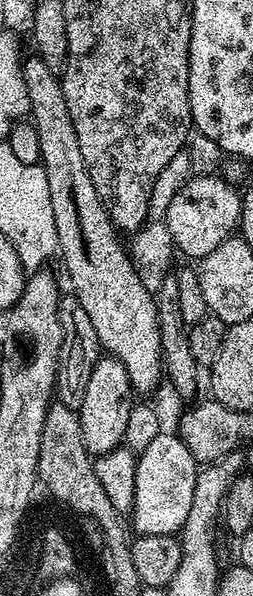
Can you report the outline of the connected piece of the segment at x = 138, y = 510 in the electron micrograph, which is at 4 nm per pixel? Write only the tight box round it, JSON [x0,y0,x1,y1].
[132,430,200,536]

